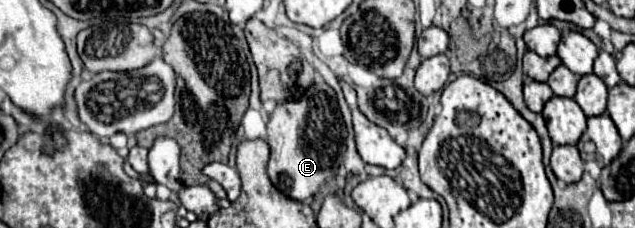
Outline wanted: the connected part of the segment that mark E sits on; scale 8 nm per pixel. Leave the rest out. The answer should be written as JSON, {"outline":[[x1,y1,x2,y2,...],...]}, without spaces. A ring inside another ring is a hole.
{"outline":[[319,78,299,98,279,102,267,122,267,142,271,146,267,172,271,182,289,198,305,202,317,194,323,182,337,174,345,140,347,128,337,106,337,96,333,88]]}

